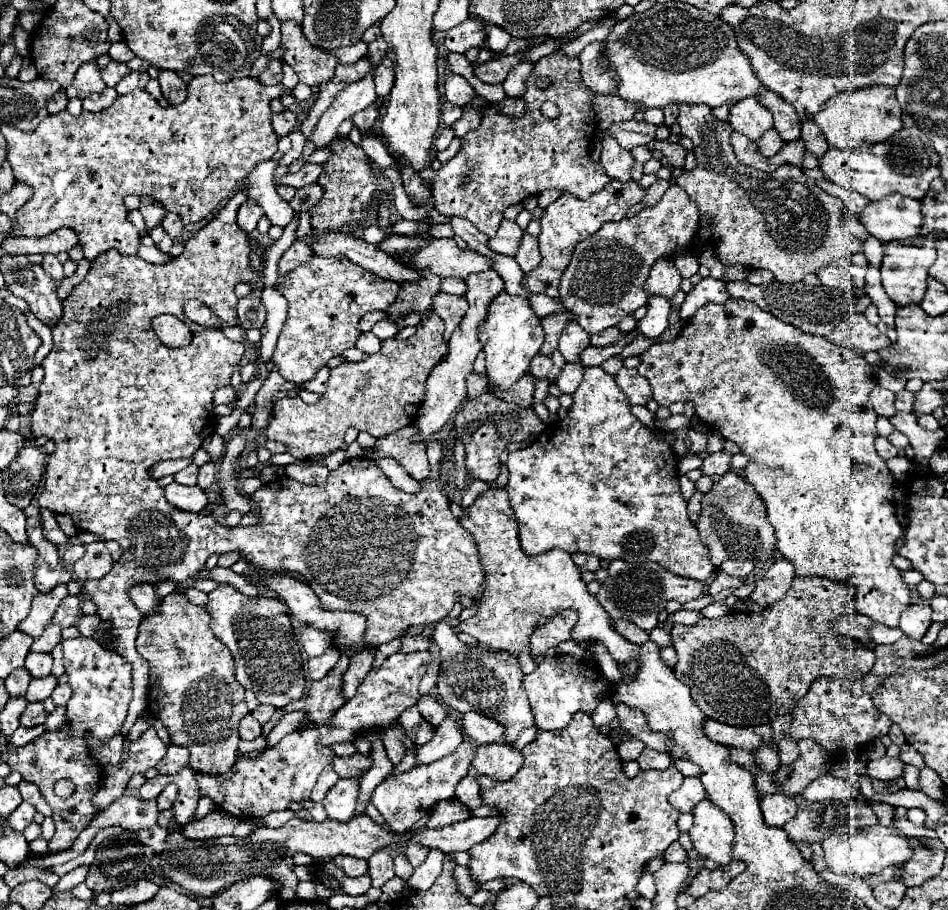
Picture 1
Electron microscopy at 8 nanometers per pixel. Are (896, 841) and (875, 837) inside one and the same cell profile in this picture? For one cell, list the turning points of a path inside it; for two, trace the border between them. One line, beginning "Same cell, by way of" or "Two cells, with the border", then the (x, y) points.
Same cell, by way of (886, 839)

